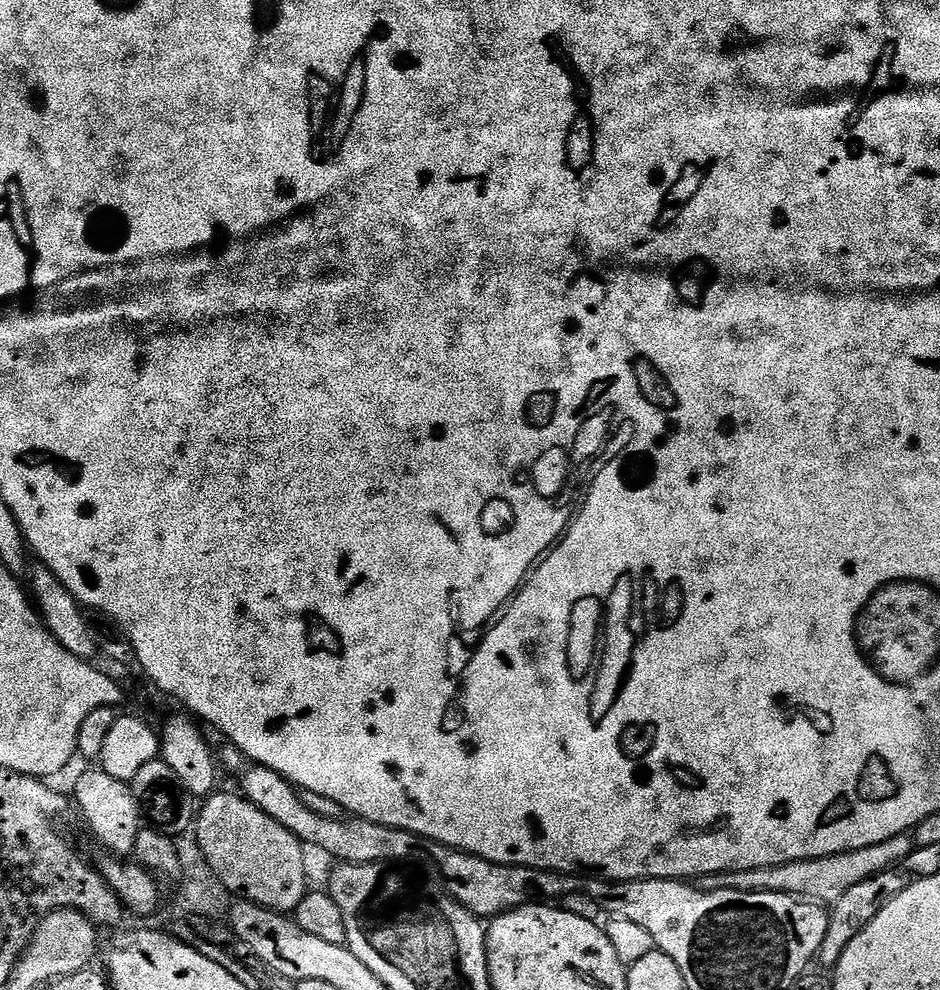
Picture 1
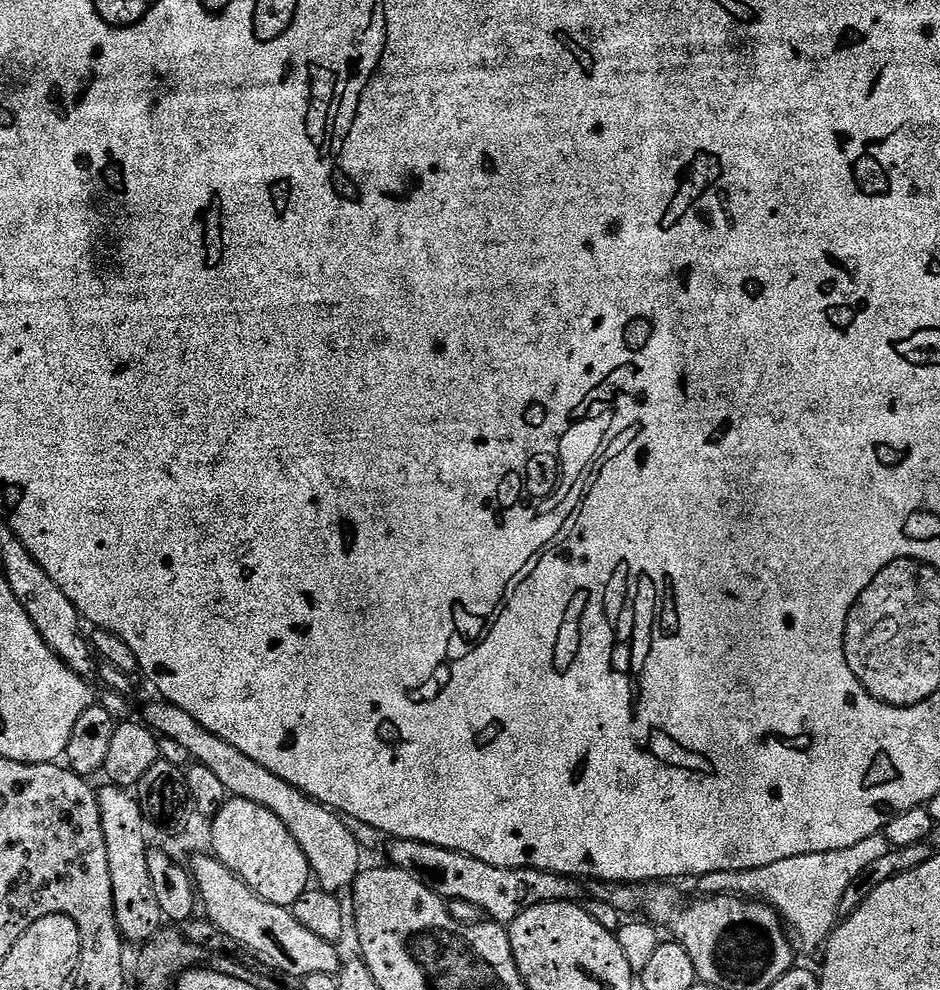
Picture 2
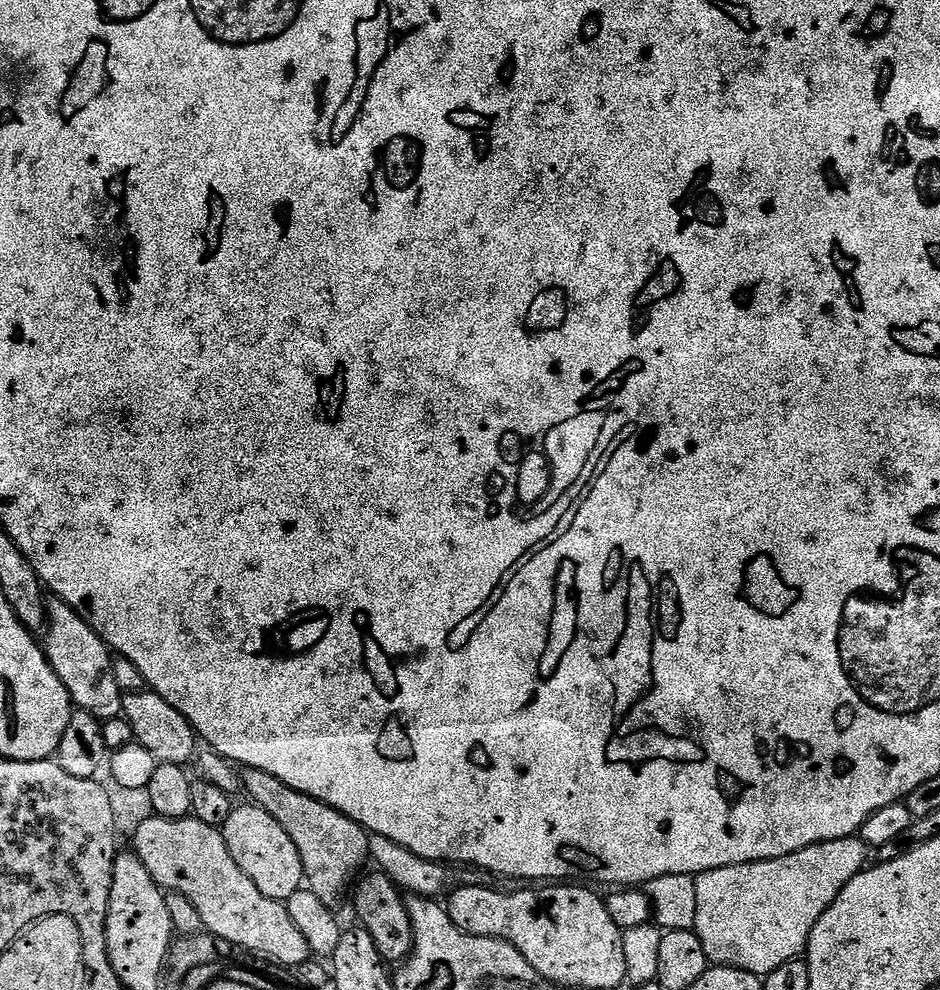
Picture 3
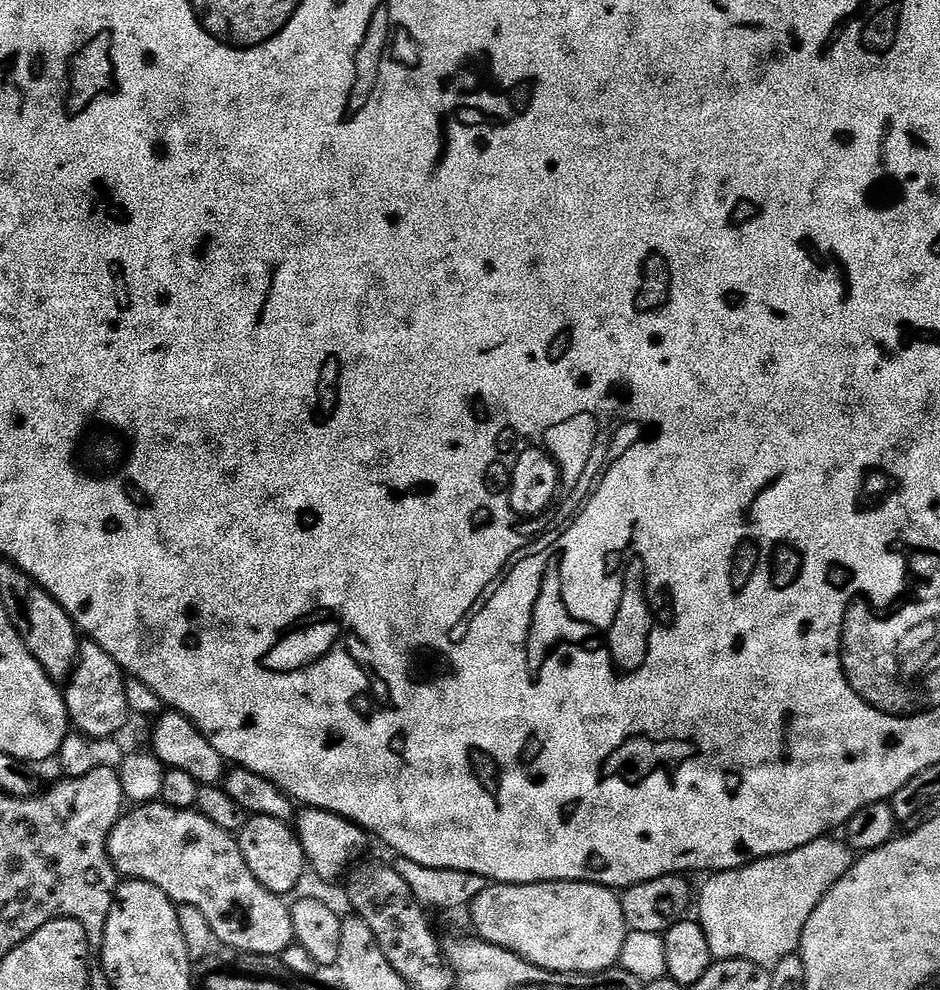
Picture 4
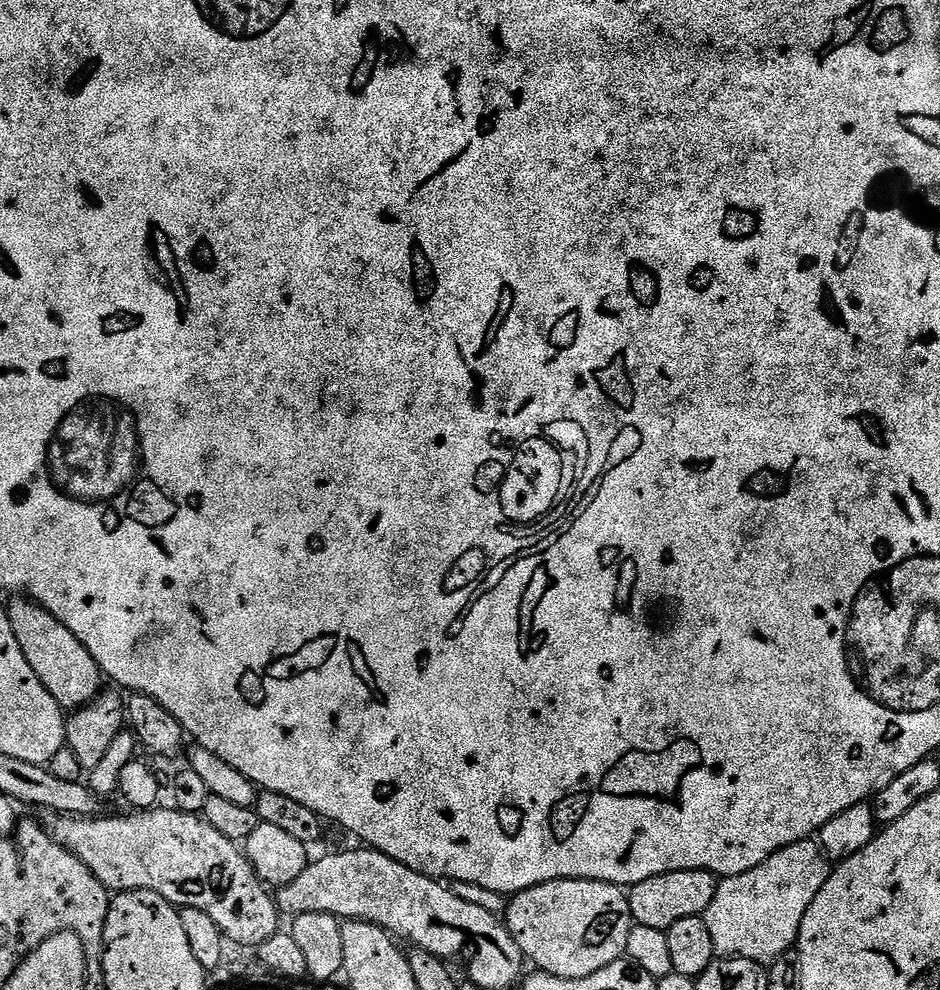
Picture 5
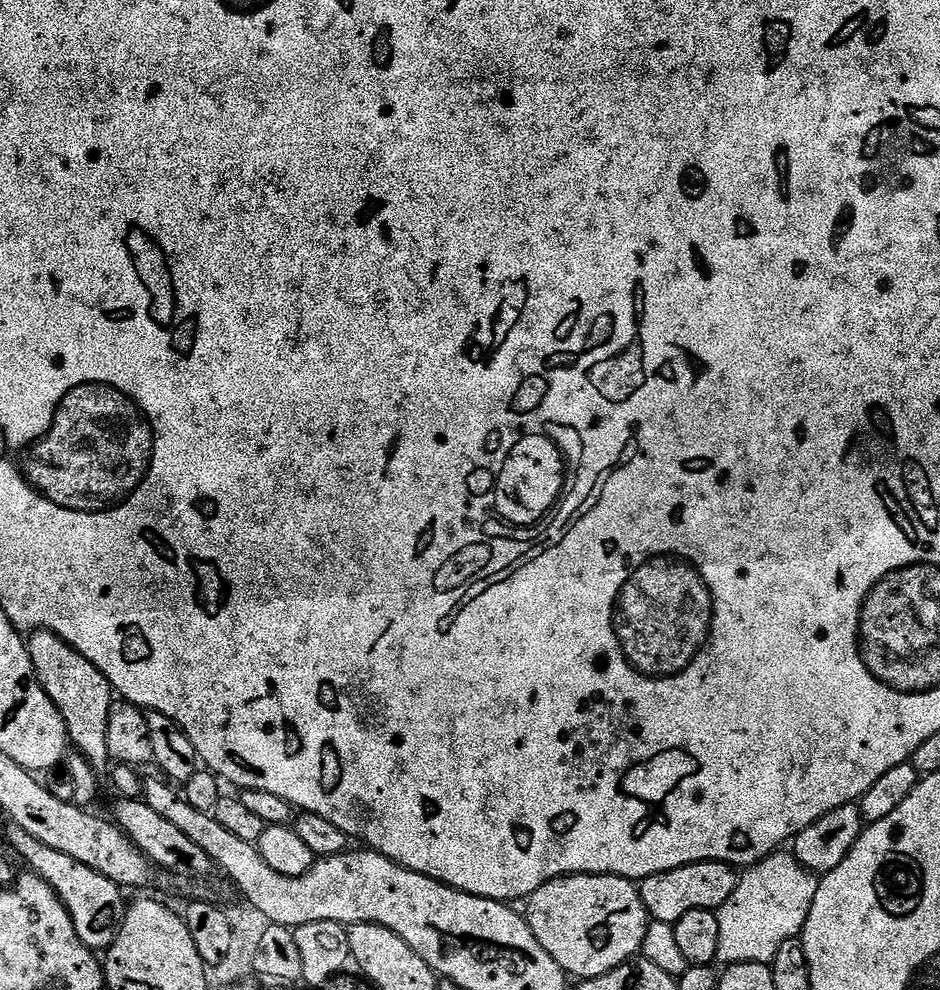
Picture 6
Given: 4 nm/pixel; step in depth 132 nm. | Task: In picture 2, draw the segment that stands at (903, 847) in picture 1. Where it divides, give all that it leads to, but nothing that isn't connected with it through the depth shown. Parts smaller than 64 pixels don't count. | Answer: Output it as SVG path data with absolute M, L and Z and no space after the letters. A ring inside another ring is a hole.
M881 834L862 838L858 846L846 846L846 850L782 858L782 862L774 862L774 866L762 866L758 870L706 874L702 877L702 884L709 897L737 895L741 898L755 898L767 904L790 929L795 943L812 952L815 948L816 951L823 949L828 937L836 929L842 897L846 895L850 882L854 882L854 878L858 878L866 866L872 865L889 851L887 835Z

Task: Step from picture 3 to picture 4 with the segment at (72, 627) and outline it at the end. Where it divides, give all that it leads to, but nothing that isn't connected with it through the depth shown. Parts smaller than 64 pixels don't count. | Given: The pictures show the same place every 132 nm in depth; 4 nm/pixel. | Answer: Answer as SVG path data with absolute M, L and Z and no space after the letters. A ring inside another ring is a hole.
M80 641L80 653L71 676L63 685L64 701L71 727L93 742L116 736L128 724L130 713L126 702L126 673L124 669L94 641Z

